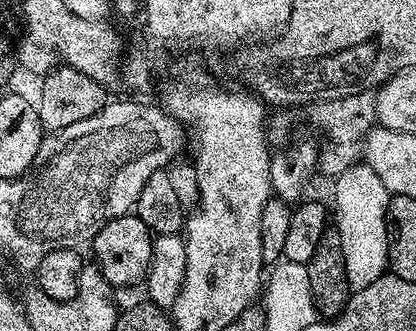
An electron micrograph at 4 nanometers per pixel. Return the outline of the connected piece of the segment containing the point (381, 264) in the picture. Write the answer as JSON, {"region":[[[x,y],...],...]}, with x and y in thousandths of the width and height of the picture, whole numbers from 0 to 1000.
{"region":[[[877,492],[837,505],[837,517],[800,538],[798,559],[803,559],[798,668],[817,710],[837,855],[844,876],[858,879],[885,867],[885,855],[904,855],[904,843],[913,843],[918,828],[930,822],[935,776],[928,640],[942,586],[923,565],[923,553],[913,553],[913,529],[904,529],[889,498]]]}

